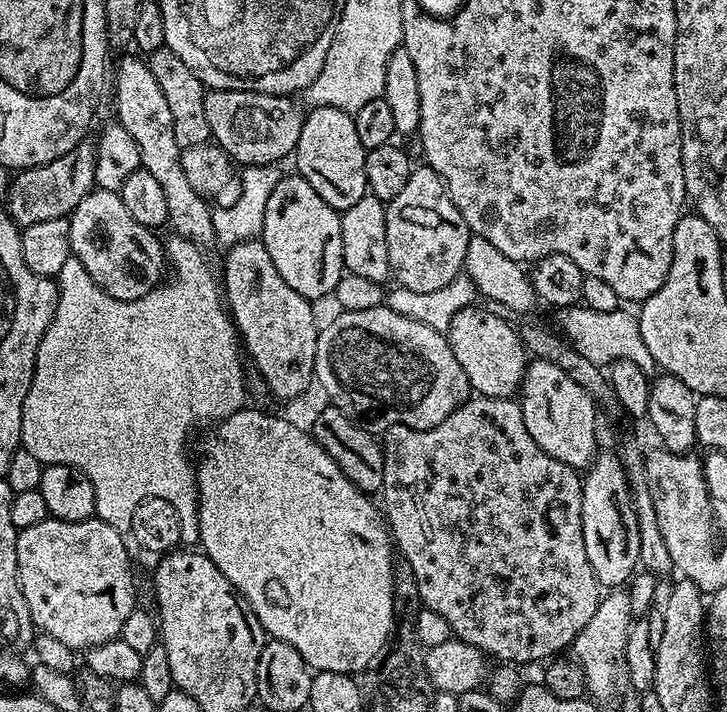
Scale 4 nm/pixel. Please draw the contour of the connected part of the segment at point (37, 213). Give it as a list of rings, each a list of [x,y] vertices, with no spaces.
[[[85,138],[74,146],[74,150],[62,154],[62,158],[54,158],[54,162],[17,171],[12,177],[6,201],[12,221],[23,229],[34,226],[34,222],[47,222],[49,218],[71,217],[78,202],[82,202],[82,198],[96,188],[95,165],[96,145],[91,139]]]

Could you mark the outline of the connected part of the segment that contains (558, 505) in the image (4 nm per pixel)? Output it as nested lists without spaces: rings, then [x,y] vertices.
[[[473,395],[465,404],[458,406],[446,422],[438,422],[430,430],[418,430],[405,424],[390,426],[383,433],[384,445],[384,490],[382,511],[386,517],[388,531],[392,534],[395,547],[402,555],[403,563],[410,566],[414,582],[418,582],[421,605],[434,614],[442,614],[452,628],[455,639],[465,640],[470,646],[482,650],[489,657],[497,656],[497,661],[517,666],[532,664],[535,660],[547,661],[569,647],[577,634],[594,618],[602,599],[602,585],[596,581],[590,558],[586,558],[586,542],[582,534],[582,476],[577,469],[558,462],[526,430],[522,410],[515,399],[503,396]]]

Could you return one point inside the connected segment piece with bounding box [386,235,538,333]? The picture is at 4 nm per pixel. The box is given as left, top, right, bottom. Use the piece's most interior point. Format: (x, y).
(505, 281)

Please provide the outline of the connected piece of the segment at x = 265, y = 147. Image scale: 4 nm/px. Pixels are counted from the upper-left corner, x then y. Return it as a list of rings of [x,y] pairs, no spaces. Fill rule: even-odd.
[[[246,90],[205,91],[206,122],[210,122],[212,140],[219,144],[233,162],[240,166],[254,164],[279,165],[293,155],[298,146],[298,134],[302,134],[305,109],[295,104],[291,95],[275,96],[265,92]]]

